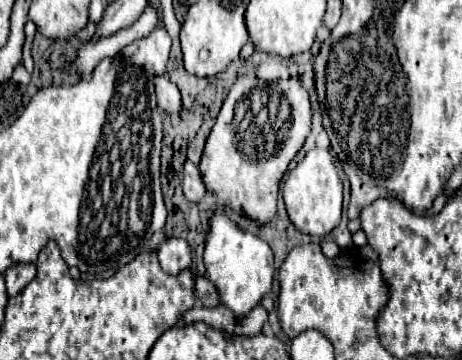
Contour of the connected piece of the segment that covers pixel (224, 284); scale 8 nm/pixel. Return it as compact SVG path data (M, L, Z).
M222 210L216 212L210 222L210 234L206 238L206 250L204 250L204 264L208 280L216 286L220 294L220 302L234 312L236 322L242 322L248 316L248 312L260 304L262 296L272 288L274 258L270 246L262 242L258 236L240 230L224 216Z

